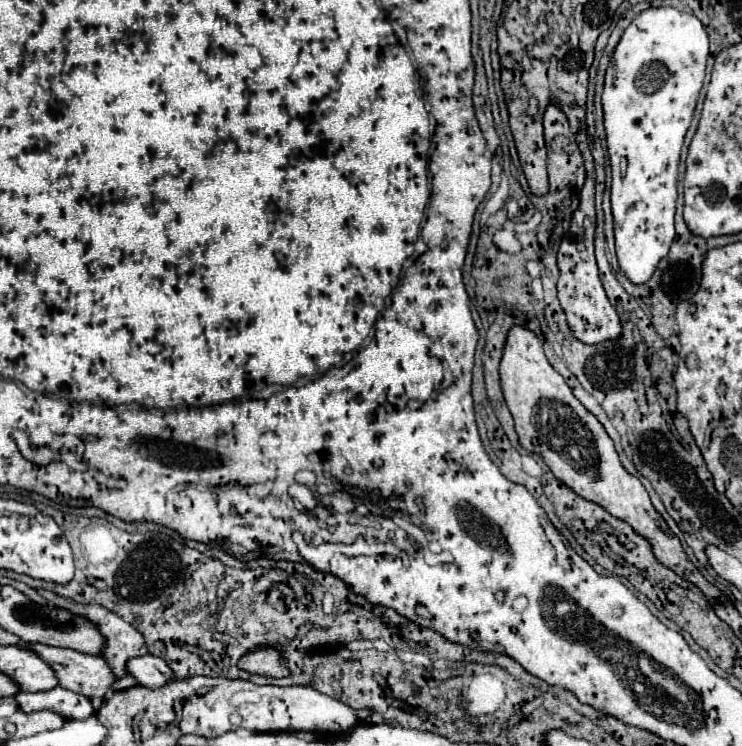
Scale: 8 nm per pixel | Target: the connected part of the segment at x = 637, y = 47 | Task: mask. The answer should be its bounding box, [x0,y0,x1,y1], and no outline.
[601,8,709,284]

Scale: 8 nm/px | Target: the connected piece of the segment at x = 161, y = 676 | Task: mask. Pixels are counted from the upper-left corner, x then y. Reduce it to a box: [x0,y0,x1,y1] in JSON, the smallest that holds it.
[125,654,171,688]

